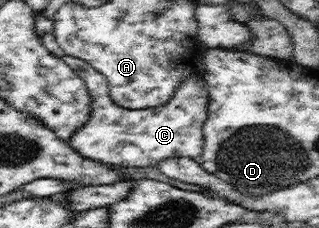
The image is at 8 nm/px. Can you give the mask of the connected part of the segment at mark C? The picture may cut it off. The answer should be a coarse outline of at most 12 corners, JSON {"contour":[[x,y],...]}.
{"contour":[[64,55],[92,111],[68,144],[130,167],[198,159],[208,91],[186,77],[164,105],[116,104],[89,62]]}

